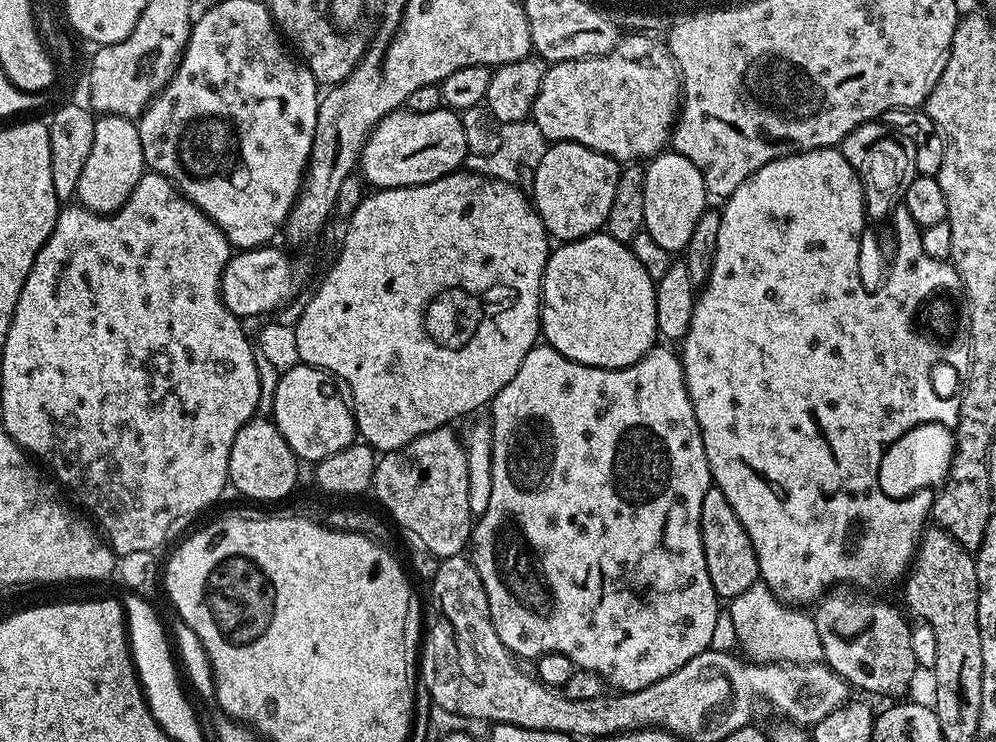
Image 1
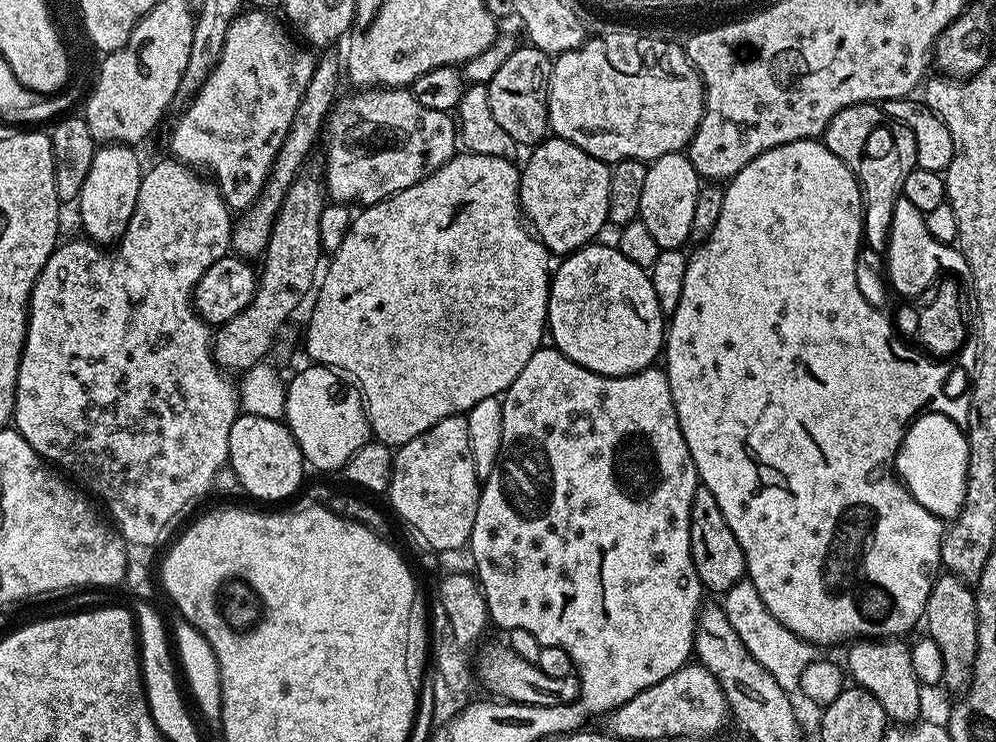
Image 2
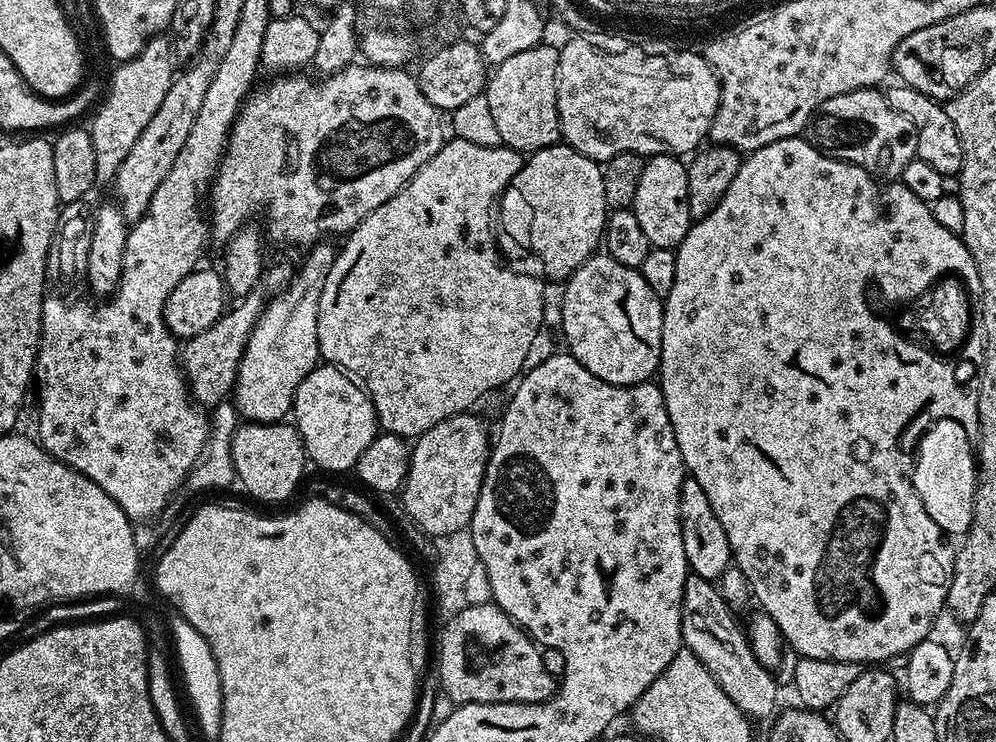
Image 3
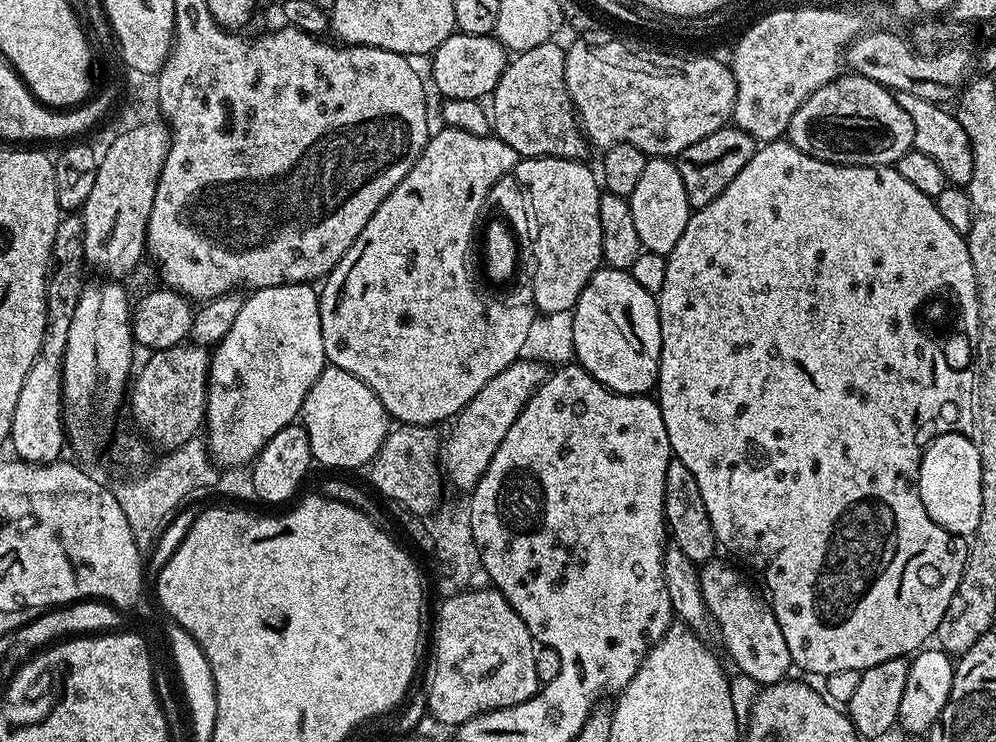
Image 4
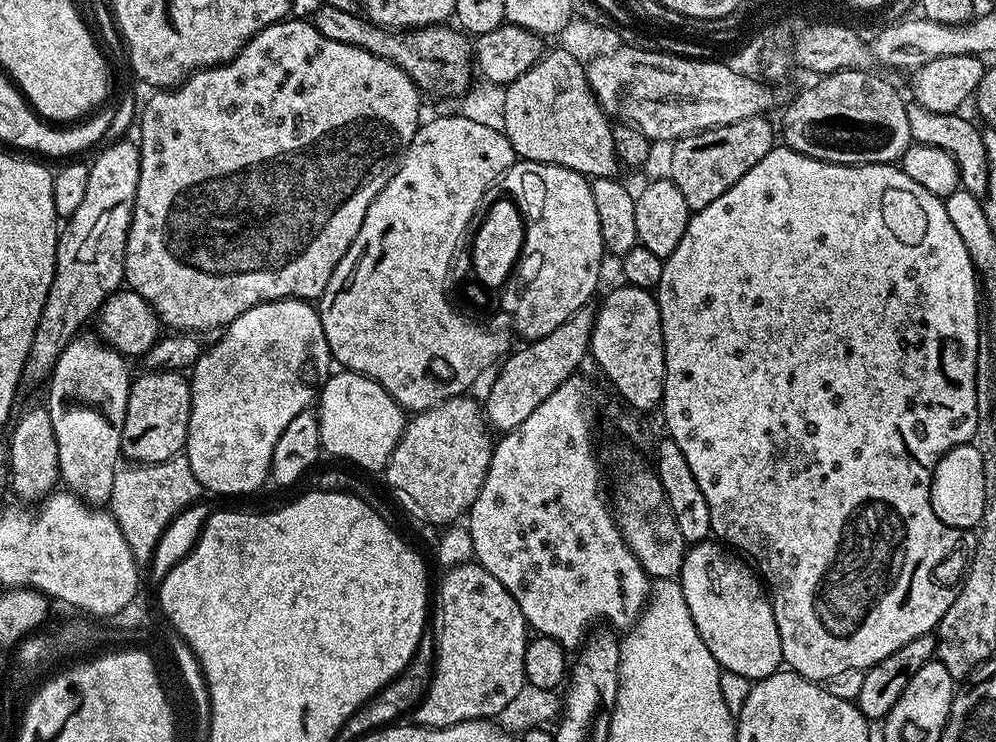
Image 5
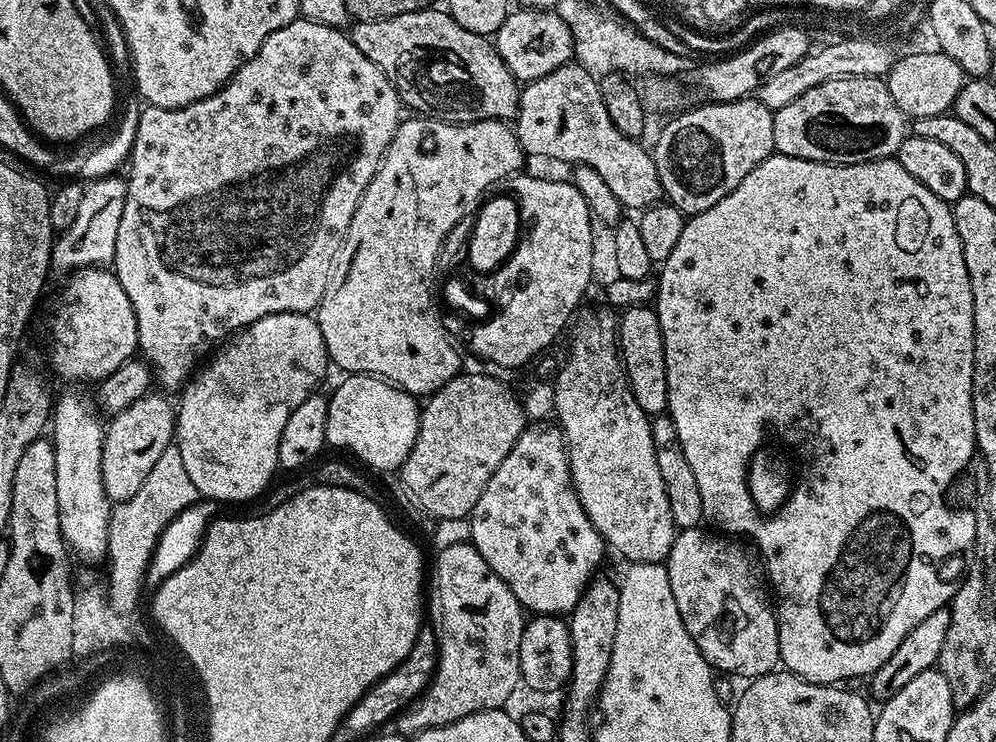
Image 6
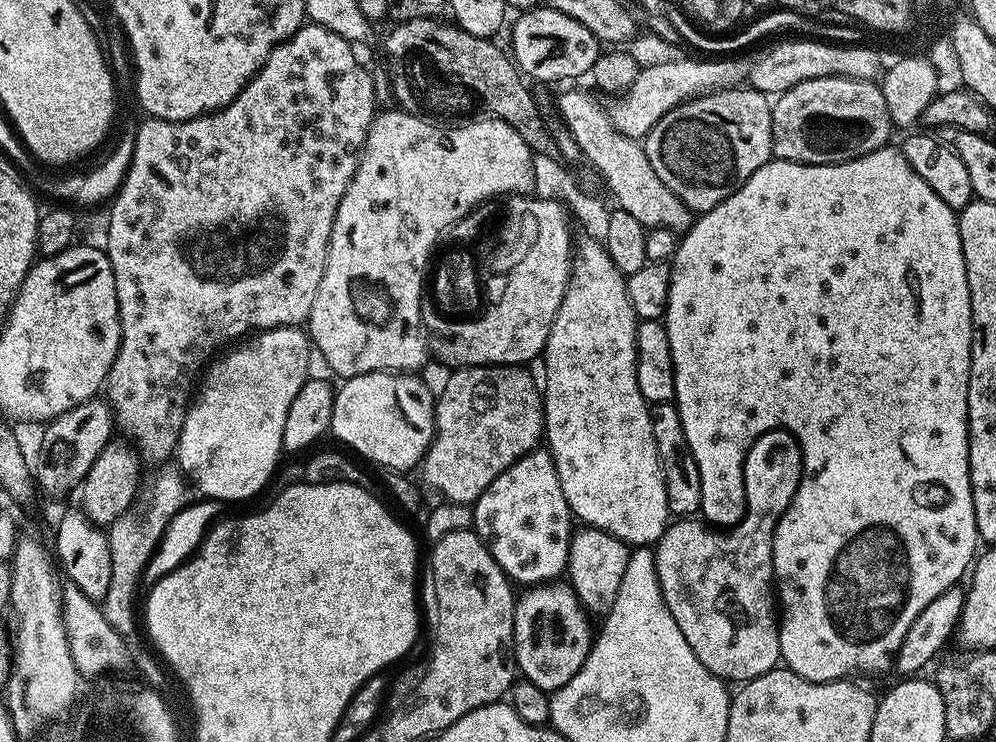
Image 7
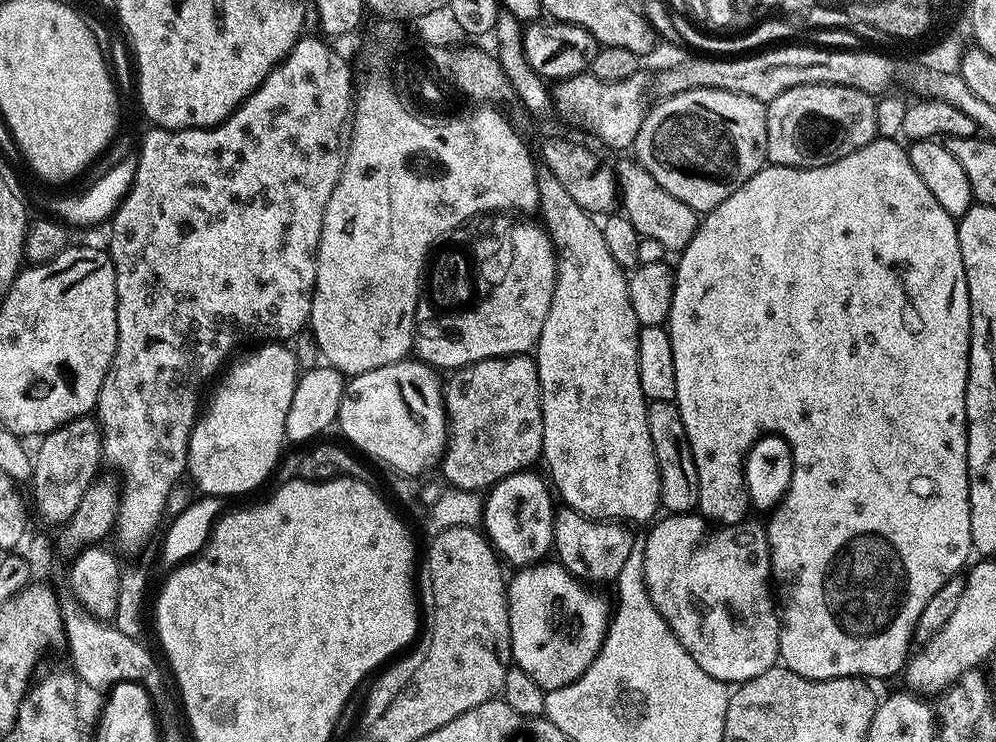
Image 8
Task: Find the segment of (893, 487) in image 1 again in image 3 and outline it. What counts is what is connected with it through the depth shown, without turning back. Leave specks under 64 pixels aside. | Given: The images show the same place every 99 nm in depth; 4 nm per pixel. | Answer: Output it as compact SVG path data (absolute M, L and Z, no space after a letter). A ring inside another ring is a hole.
M940 419L927 429L917 445L912 484L923 508L945 535L962 536L973 520L973 500L976 489L974 448L969 429L957 420Z

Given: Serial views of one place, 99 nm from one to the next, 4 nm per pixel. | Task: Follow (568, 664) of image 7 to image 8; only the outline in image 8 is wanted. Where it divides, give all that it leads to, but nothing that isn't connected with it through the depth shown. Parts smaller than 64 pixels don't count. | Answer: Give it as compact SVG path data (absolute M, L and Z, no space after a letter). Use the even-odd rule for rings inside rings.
M537 562L519 569L516 577L506 584L508 601L508 639L512 644L512 656L515 667L520 668L542 689L561 688L573 684L583 672L592 665L594 658L604 645L610 623L610 604L591 592L559 562Z

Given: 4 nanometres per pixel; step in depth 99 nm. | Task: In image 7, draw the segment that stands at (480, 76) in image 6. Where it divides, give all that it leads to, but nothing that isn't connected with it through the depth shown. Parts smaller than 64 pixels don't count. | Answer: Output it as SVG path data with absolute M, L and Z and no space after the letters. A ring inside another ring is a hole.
M423 16L413 20L399 21L388 32L388 37L382 40L382 48L392 48L392 52L408 52L408 48L421 48L424 52L432 52L448 72L456 72L456 76L464 76L472 88L480 88L484 96L488 96L488 104L496 108L495 119L506 122L537 153L552 154L556 151L556 144L540 117L540 108L532 97L530 89L524 85L525 77L517 67L513 57L504 52L487 36L475 36L462 30L455 22L443 24L440 18Z

